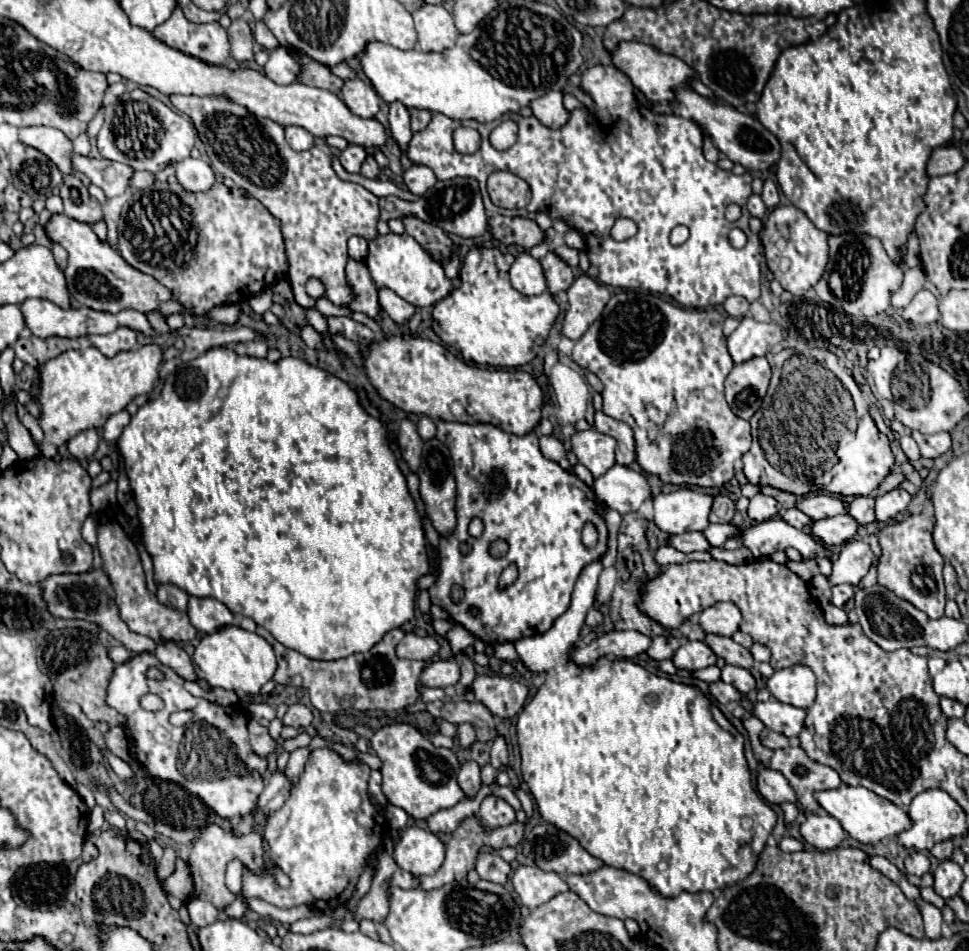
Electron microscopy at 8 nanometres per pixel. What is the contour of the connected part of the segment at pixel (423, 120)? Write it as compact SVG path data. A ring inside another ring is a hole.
M412 108L410 110L410 118L412 118L412 132L420 132L428 126L430 122L430 112L428 110L416 110Z

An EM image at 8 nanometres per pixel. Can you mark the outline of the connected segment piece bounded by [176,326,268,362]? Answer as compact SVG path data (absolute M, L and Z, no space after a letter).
M182 326L176 332L184 340L184 352L180 356L180 360L184 360L184 362L198 358L200 354L204 354L210 348L226 346L230 342L238 344L238 342L250 342L250 340L262 340L262 342L268 340L266 334L256 332L248 326L240 326L240 328L232 328L232 330L200 330L200 328Z

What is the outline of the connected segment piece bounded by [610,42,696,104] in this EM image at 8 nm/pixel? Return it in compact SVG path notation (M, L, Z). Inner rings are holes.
M620 42L616 44L616 48L610 52L612 56L612 64L624 72L632 84L642 90L646 94L646 98L650 102L672 102L674 98L674 88L678 86L688 86L688 78L696 76L696 72L686 66L680 58L664 54L660 50L656 50L650 44L642 44L642 42Z

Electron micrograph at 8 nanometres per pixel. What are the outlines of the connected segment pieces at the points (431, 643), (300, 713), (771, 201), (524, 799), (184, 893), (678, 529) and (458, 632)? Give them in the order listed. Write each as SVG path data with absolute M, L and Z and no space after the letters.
M406 634L398 646L396 654L398 658L414 658L414 660L430 660L438 652L438 642L432 636L416 636L416 634Z
M300 702L288 706L288 712L282 718L282 722L286 726L294 726L294 728L308 728L312 724L312 720L314 720L312 712L304 704L300 704Z
M766 180L764 182L764 190L762 190L762 200L764 200L764 204L766 204L766 208L768 210L772 210L772 208L776 208L778 206L778 202L780 202L780 194L778 194L778 186L772 182L772 180Z
M515 789L515 793L521 802L522 809L526 813L526 816L527 816L526 821L525 821L525 824L526 824L529 822L529 820L531 819L533 815L532 798L527 792L523 791L522 789Z
M176 858L176 870L166 878L166 888L168 888L170 894L178 896L184 902L186 902L186 898L192 896L194 882L192 882L192 876L190 876L190 868L184 860Z
M678 488L672 492L654 496L654 524L666 534L682 534L704 530L708 526L708 514L712 496L694 492L690 488Z
M452 624L452 628L446 632L444 638L448 640L448 644L454 654L474 644L474 636L464 626L460 626L460 624Z

